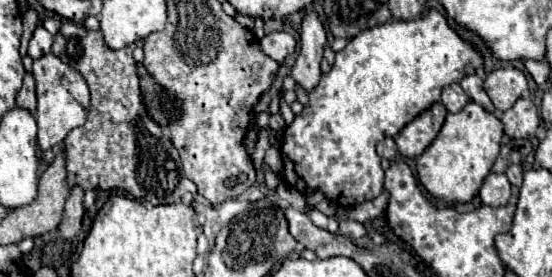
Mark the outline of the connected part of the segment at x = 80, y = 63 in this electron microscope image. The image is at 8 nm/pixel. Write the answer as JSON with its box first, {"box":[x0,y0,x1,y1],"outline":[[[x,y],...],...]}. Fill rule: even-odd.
{"box":[53,22,197,206],"outline":[[[65,22],[55,36],[53,54],[75,68],[91,90],[87,122],[81,128],[71,130],[63,142],[67,182],[71,188],[81,186],[83,190],[123,190],[147,206],[179,204],[183,194],[197,194],[195,184],[183,174],[177,148],[145,108],[133,50],[129,46],[111,50],[105,46],[99,30],[89,32],[81,24]],[[115,62],[119,64],[119,72],[115,72],[111,66]]]}

